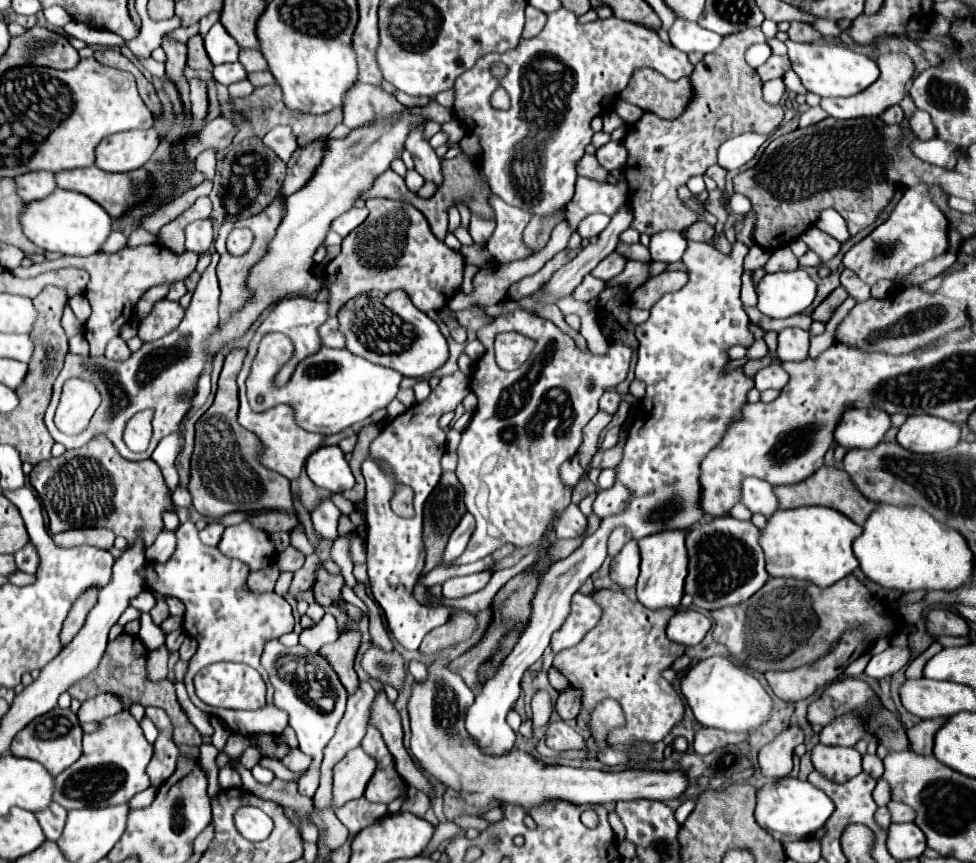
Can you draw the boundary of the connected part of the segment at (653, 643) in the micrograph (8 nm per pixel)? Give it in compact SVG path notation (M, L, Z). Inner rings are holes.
M603 589L601 593L607 593L607 611L601 621L577 647L561 651L555 657L553 667L581 691L581 713L577 715L577 727L581 731L587 731L587 713L595 709L599 701L611 697L619 701L627 725L611 729L611 733L607 733L607 743L629 745L637 739L657 743L669 735L685 715L683 697L663 677L663 671L671 669L685 653L683 645L671 643L665 637L665 627L675 611L651 611L639 601L631 601L623 591Z

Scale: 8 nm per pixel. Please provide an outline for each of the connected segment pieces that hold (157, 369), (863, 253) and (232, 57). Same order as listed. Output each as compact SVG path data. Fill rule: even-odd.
M213 253L211 263L205 269L205 273L201 275L197 289L193 293L191 305L185 311L185 317L179 323L179 327L175 327L171 333L167 333L165 337L161 337L157 341L143 343L143 347L137 353L133 353L127 361L117 363L117 361L107 361L105 357L81 357L81 355L67 353L65 367L59 373L55 387L53 387L53 399L45 411L45 425L57 443L65 445L67 449L79 449L87 441L91 441L97 433L105 433L125 459L143 461L143 451L133 453L123 441L123 431L125 431L127 421L143 409L155 411L153 429L163 429L163 425L167 425L167 435L169 433L181 433L181 435L185 433L185 419L189 415L191 401L195 397L197 379L203 371L211 371L211 363L213 363L213 355L207 351L207 341L213 337L213 333L219 325L219 283L217 275L215 275L217 261L219 261L219 255ZM69 377L83 377L83 379L93 381L103 395L103 401L101 401L99 409L95 411L89 427L79 435L61 433L53 421L55 409L59 405L59 397L61 397L61 387Z
M927 183L909 187L887 217L887 221L845 253L843 265L851 269L863 283L875 285L881 279L905 277L913 273L919 265L945 253L949 247L949 221L937 207L937 203L931 199L931 189L933 185Z
M215 23L205 35L205 49L213 65L233 63L239 57L239 47L233 37L223 29L221 23Z

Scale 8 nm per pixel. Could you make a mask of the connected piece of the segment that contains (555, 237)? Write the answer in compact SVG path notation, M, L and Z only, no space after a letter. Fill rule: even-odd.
M563 221L563 223L559 223L559 225L553 229L549 243L547 243L539 253L535 253L535 255L531 255L531 257L527 257L527 259L521 259L521 261L507 263L507 265L491 265L491 267L479 269L479 273L473 277L473 293L469 293L469 295L457 293L457 295L449 301L449 309L451 309L451 311L459 311L459 309L471 307L473 303L479 305L479 307L487 307L487 305L495 305L495 303L503 301L507 289L509 289L513 283L517 283L519 279L523 279L523 277L527 277L527 275L537 273L549 259L553 259L553 255L555 255L557 251L565 249L565 247L567 247L567 241L569 241L569 237L571 237L571 233L573 233L573 231L569 229L567 221Z

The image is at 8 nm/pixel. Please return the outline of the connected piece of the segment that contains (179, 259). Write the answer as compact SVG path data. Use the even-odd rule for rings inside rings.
M139 245L139 247L125 247L117 253L95 253L85 257L65 257L65 259L45 259L39 265L33 265L33 269L27 269L27 277L47 271L47 269L59 269L59 267L79 267L89 273L89 283L85 289L85 297L91 303L91 309L125 309L125 323L129 321L133 307L137 299L153 285L165 283L165 281L183 281L189 273L193 273L197 265L197 255L185 251L183 255L175 255L171 249L165 249L163 245Z

